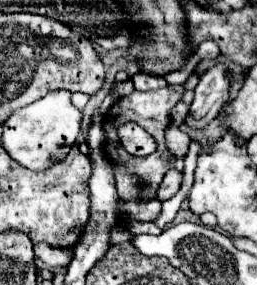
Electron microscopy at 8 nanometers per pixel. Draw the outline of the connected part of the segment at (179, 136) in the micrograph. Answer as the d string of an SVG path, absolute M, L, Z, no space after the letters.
M169 125L167 127L167 133L165 133L165 143L167 143L167 149L179 159L179 157L185 157L187 151L189 151L189 137L175 125Z

